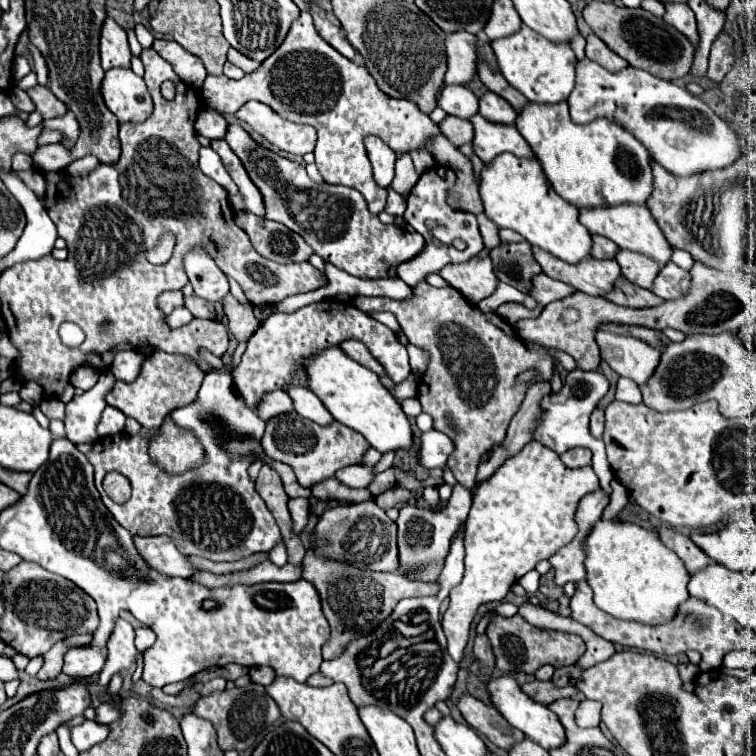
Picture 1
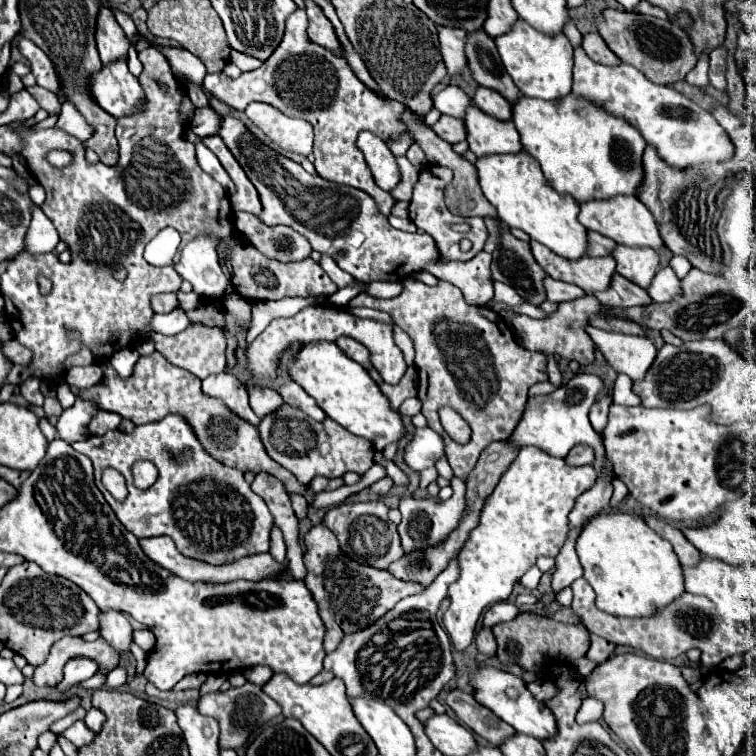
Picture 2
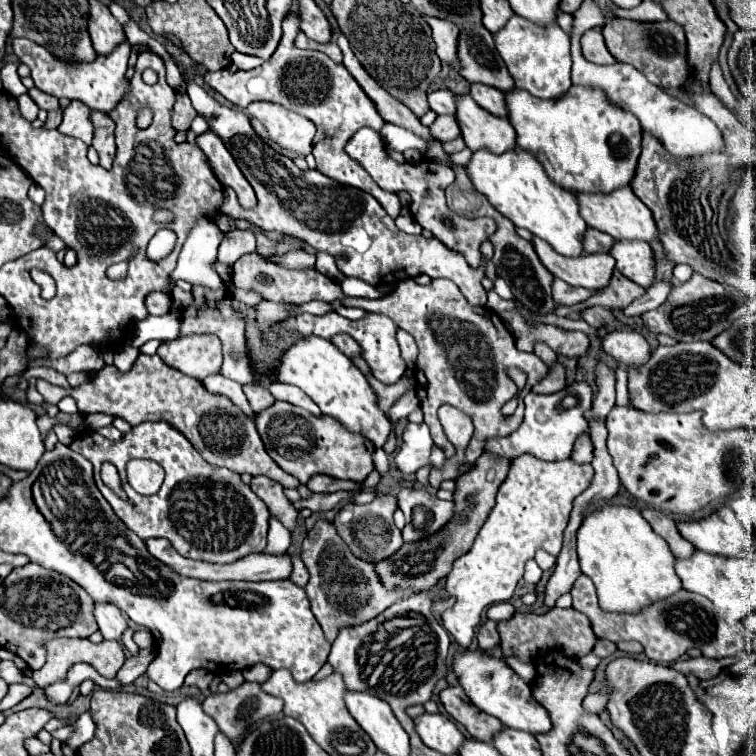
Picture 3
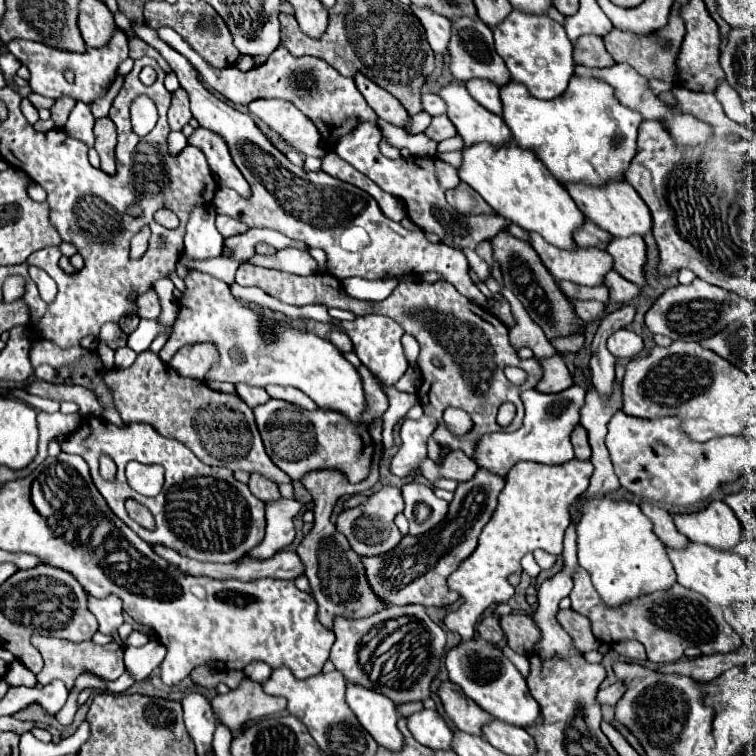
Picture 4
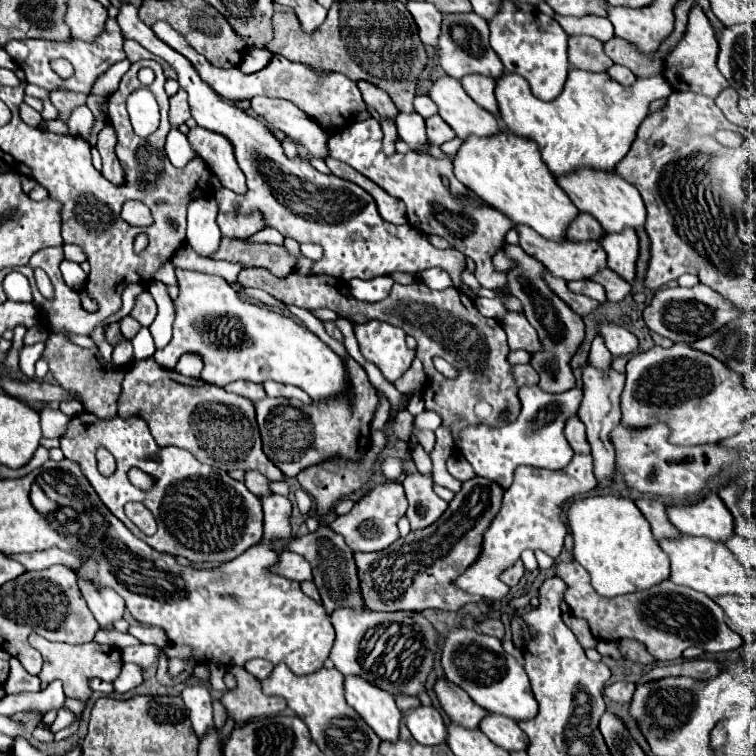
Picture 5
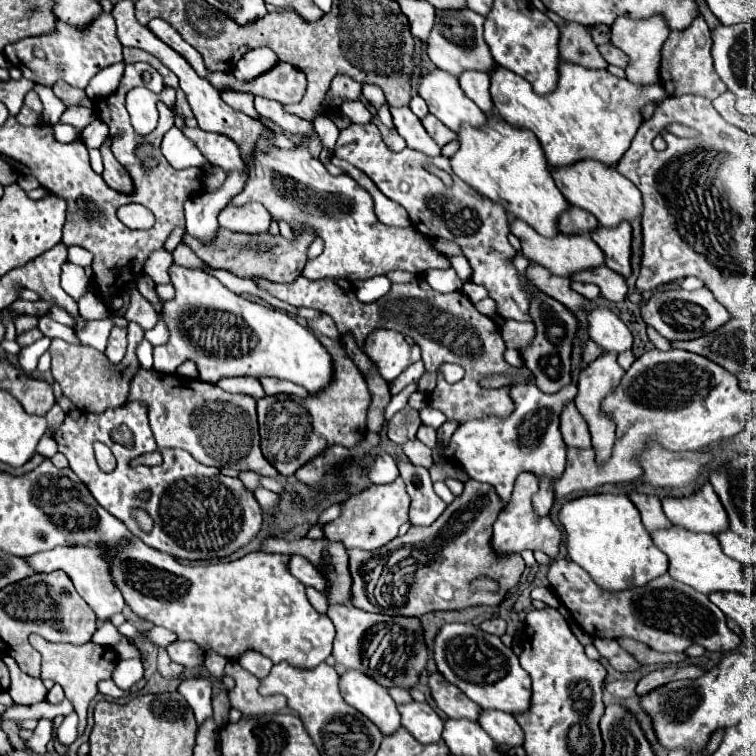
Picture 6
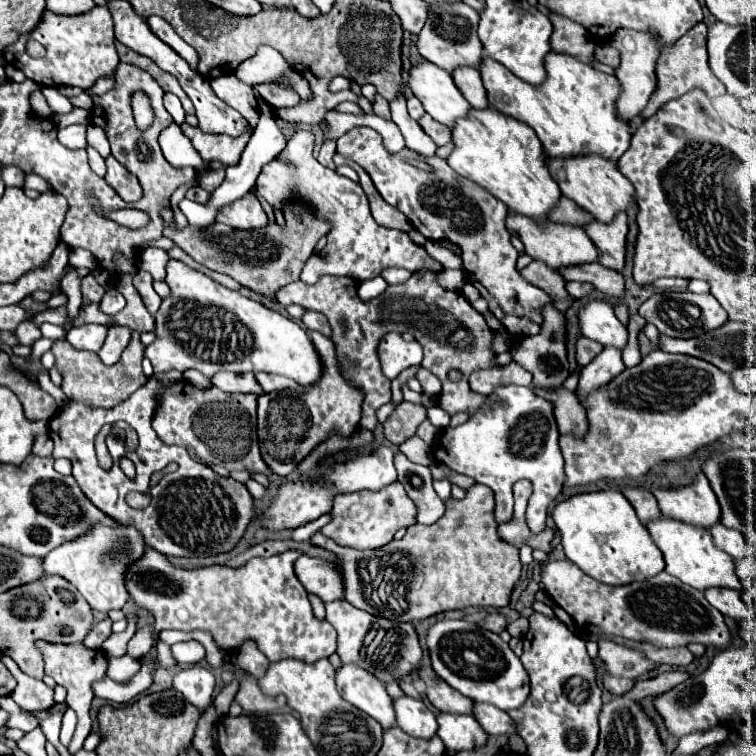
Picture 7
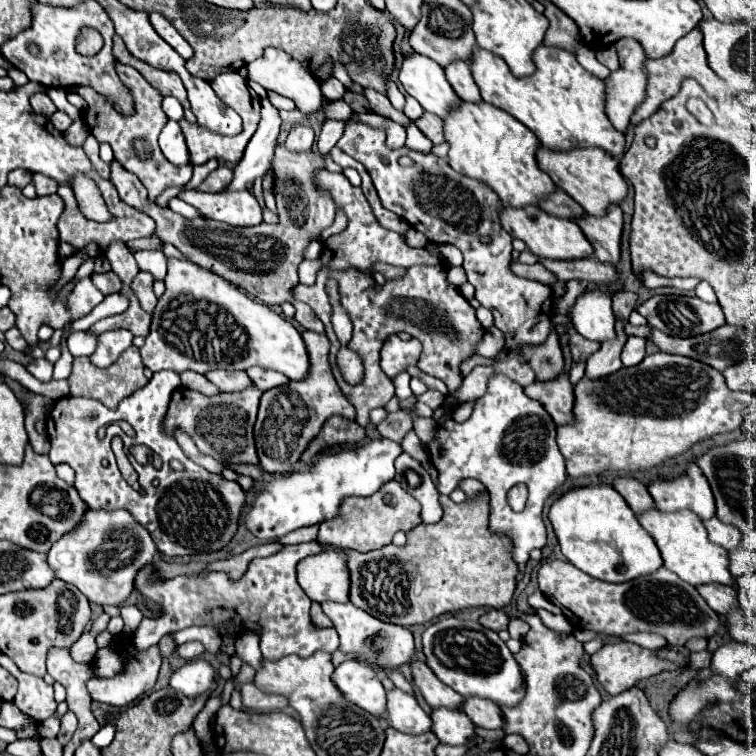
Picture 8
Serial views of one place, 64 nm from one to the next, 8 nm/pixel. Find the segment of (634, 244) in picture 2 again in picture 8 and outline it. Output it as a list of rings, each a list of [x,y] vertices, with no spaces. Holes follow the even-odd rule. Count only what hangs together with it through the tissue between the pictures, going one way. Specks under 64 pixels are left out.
[[[544,146],[536,152],[540,168],[554,180],[558,188],[570,194],[588,214],[604,216],[612,204],[620,204],[628,196],[628,184],[618,170],[618,160],[600,148],[580,148],[574,152],[552,152]]]

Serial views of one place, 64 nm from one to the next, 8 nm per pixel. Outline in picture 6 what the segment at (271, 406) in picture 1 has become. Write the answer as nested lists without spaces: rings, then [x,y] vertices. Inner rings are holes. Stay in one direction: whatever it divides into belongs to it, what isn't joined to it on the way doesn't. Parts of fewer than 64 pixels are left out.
[[[244,376],[244,378],[224,378],[218,382],[218,386],[226,392],[238,392],[238,394],[248,394],[252,398],[262,398],[264,390],[262,384],[256,378]]]

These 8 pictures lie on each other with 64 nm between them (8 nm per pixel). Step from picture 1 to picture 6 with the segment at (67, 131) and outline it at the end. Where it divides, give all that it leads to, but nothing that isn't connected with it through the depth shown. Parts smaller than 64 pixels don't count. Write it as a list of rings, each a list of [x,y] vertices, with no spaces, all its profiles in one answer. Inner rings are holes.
[[[72,106],[72,108],[68,108],[68,110],[62,114],[60,120],[62,120],[64,124],[74,126],[76,130],[84,130],[84,128],[92,122],[92,118],[96,118],[94,110],[84,108],[84,106]]]

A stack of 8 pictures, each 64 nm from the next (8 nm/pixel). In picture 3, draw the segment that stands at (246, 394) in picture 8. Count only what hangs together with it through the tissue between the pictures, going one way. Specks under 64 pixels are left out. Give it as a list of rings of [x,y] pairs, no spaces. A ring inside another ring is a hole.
[[[140,354],[132,370],[126,374],[118,372],[116,366],[106,364],[92,382],[82,384],[78,388],[64,390],[46,380],[38,380],[36,386],[38,392],[44,396],[44,400],[50,404],[58,404],[60,398],[70,394],[76,400],[82,414],[104,412],[104,414],[120,416],[132,426],[148,420],[152,422],[166,420],[172,426],[176,426],[196,446],[202,458],[214,466],[226,466],[228,470],[234,470],[238,474],[242,472],[248,472],[252,476],[264,474],[280,482],[284,488],[298,490],[300,486],[300,482],[294,476],[288,476],[288,472],[272,464],[272,458],[266,454],[266,448],[256,432],[252,418],[248,418],[242,410],[238,414],[238,408],[228,398],[208,394],[200,380],[186,376],[176,368],[170,368],[168,364],[162,362],[158,354],[154,356]]]

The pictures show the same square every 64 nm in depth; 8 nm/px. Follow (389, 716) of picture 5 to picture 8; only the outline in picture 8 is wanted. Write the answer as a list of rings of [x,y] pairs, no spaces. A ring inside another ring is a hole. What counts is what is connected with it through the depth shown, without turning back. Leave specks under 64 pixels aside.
[[[346,660],[334,670],[332,682],[348,702],[360,706],[380,720],[384,718],[386,690],[372,668],[358,660]]]

